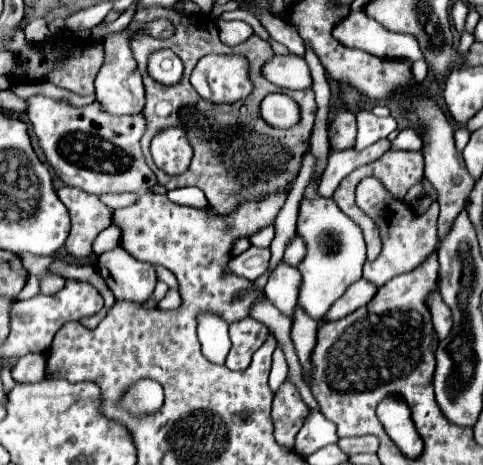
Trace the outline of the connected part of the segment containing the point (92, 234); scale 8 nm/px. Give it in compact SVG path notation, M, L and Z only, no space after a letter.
M60 187L60 201L68 207L70 217L74 219L72 231L64 249L76 259L86 259L92 255L92 243L98 233L112 225L112 209L108 209L96 195L88 195L76 187Z

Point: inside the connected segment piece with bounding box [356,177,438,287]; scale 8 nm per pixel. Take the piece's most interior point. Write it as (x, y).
(407, 239)

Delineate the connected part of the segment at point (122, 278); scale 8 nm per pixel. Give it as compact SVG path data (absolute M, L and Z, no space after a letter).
M122 247L106 251L98 259L98 271L114 297L146 303L156 287L156 273L150 263L136 261Z

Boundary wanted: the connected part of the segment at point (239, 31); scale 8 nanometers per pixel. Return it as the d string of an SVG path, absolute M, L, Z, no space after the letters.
M218 19L218 31L222 43L226 45L240 45L254 33L254 29L244 21L222 21L222 19Z

